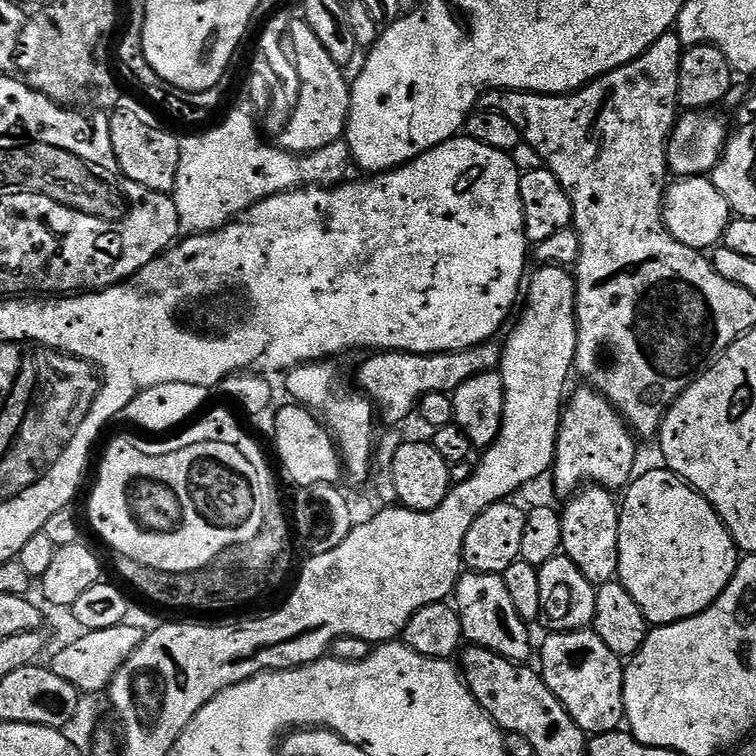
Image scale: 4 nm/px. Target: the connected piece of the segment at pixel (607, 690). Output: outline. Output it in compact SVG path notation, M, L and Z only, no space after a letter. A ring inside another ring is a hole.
M595 630L553 632L545 637L544 645L541 648L539 645L538 648L538 656L540 652L538 671L543 676L546 686L550 686L554 698L558 698L558 702L562 702L562 706L566 706L570 718L574 718L574 722L578 722L578 726L589 737L617 731L626 720L624 715L625 665L622 663L621 657L616 656L614 650L610 650L610 646L606 646L606 642L602 642L602 638L598 638Z

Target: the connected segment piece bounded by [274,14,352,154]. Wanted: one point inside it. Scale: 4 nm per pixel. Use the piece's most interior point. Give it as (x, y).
(318, 117)

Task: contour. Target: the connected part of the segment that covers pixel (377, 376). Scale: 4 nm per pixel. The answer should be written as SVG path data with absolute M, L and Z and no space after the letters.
M489 342L479 344L477 348L463 348L461 352L435 352L434 354L414 354L413 352L376 352L356 372L359 391L363 392L372 401L379 419L388 426L403 425L408 415L415 413L420 407L420 400L426 394L439 392L454 393L466 378L477 376L483 372L491 372L500 367L500 354L502 348L499 343Z

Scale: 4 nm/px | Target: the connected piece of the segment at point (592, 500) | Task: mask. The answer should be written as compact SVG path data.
M584 486L579 489L567 501L568 504L565 506L565 508L562 508L562 511L560 512L560 521L562 522L562 542L560 543L563 555L566 555L570 558L570 562L574 562L574 566L578 566L578 570L582 570L582 574L585 576L587 580L594 586L599 586L602 584L610 584L613 583L617 579L618 573L620 571L620 551L618 550L618 534L620 533L620 504L618 503L617 497L616 500L611 491L606 488L602 488L599 486Z

